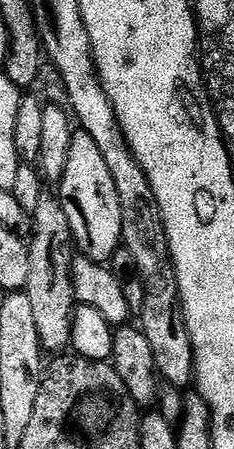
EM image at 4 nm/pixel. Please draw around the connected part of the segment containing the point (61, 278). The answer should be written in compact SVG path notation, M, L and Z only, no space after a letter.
M42 195L39 205L31 212L31 236L28 240L31 269L27 272L24 295L31 301L35 313L35 329L39 329L41 346L46 352L61 353L73 341L73 313L75 294L73 291L73 234L63 213L60 198Z

